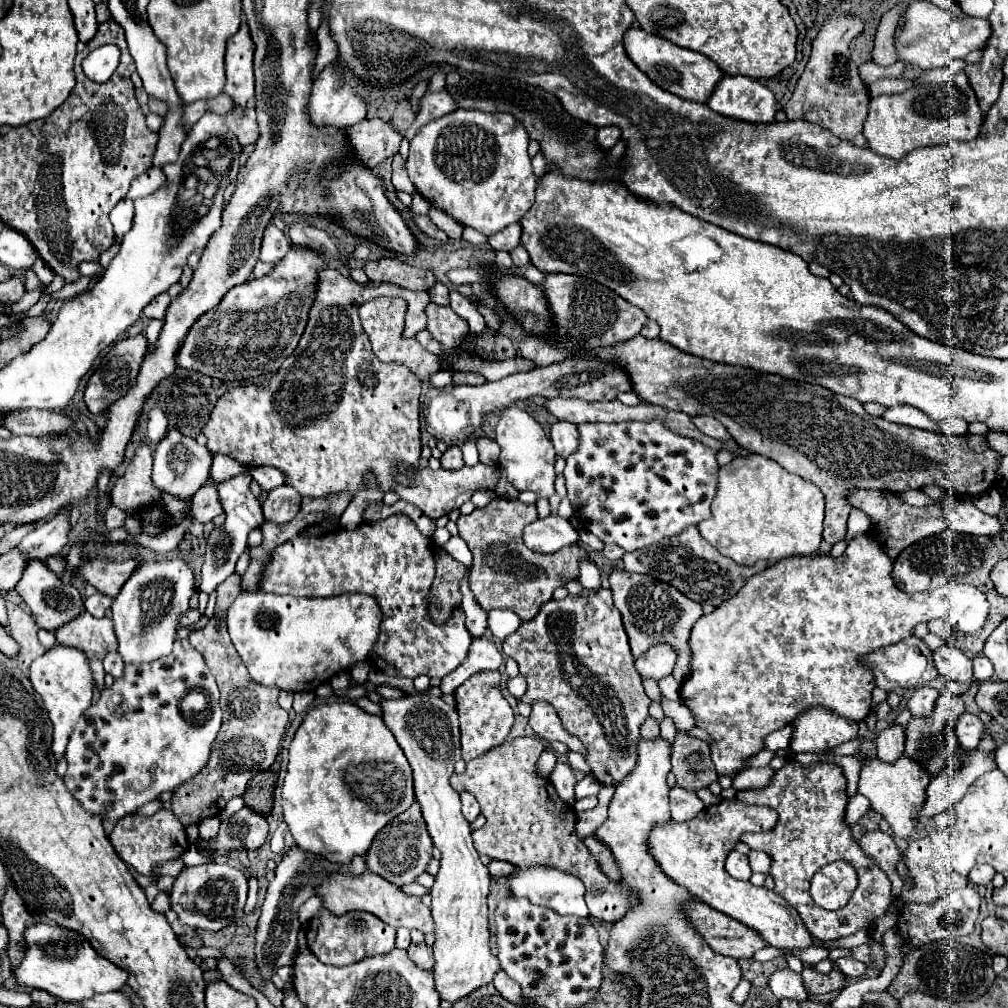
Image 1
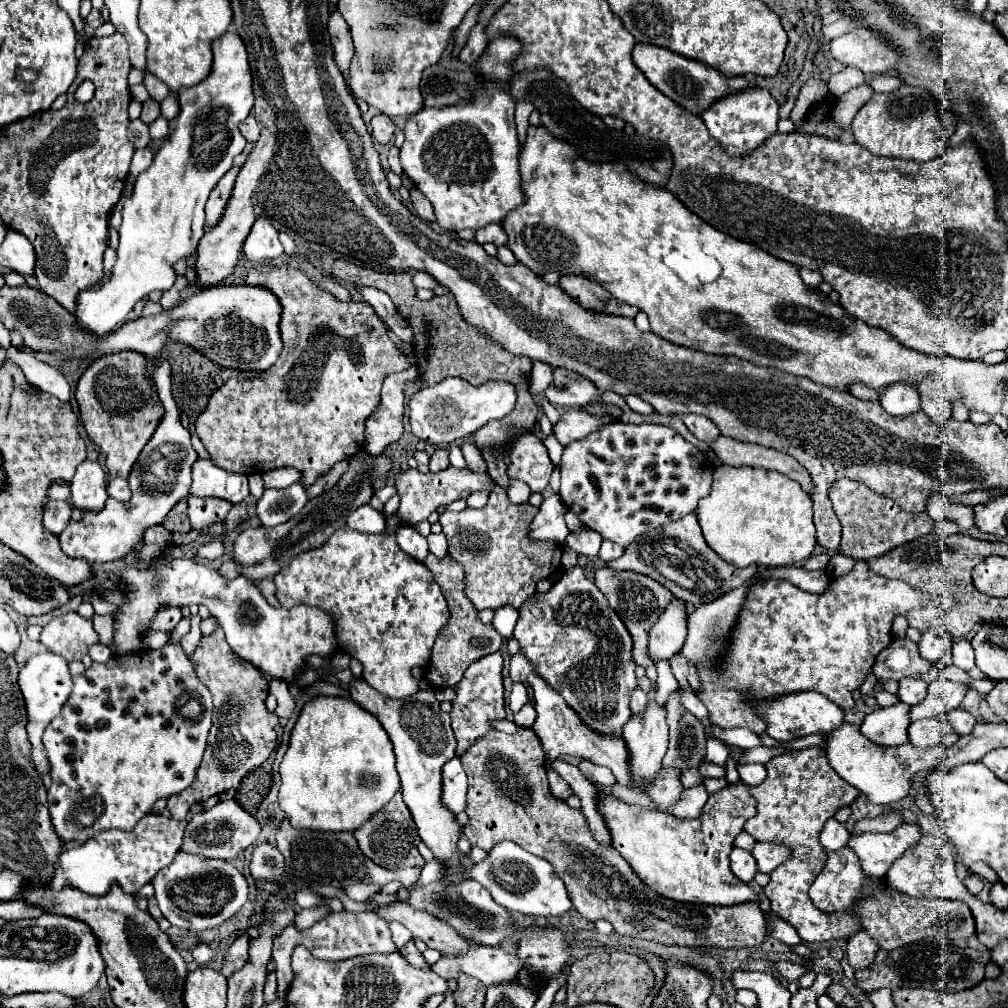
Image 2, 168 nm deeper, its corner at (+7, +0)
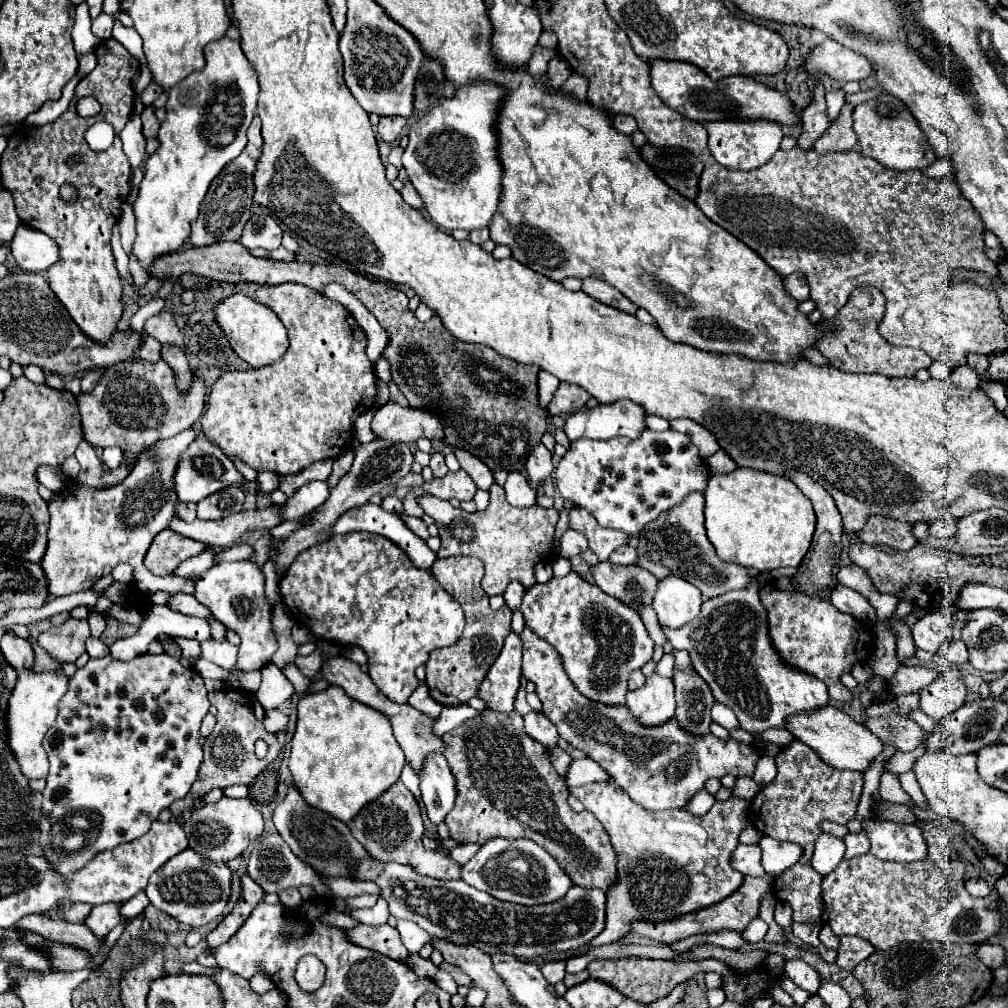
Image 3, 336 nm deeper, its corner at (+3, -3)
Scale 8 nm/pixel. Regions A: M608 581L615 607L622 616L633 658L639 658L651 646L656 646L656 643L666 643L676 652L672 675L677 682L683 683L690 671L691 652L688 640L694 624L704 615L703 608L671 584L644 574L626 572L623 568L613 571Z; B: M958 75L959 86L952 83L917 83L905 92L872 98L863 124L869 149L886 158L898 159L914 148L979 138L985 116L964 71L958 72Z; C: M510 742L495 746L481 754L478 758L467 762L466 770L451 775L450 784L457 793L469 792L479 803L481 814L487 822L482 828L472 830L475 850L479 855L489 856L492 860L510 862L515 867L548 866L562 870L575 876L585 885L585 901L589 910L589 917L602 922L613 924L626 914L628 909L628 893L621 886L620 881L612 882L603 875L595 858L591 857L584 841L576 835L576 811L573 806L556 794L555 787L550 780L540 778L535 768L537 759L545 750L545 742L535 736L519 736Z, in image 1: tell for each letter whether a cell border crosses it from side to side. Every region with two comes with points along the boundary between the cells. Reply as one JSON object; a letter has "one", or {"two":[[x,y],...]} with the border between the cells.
{"A":"one","B":"one","C":"one"}

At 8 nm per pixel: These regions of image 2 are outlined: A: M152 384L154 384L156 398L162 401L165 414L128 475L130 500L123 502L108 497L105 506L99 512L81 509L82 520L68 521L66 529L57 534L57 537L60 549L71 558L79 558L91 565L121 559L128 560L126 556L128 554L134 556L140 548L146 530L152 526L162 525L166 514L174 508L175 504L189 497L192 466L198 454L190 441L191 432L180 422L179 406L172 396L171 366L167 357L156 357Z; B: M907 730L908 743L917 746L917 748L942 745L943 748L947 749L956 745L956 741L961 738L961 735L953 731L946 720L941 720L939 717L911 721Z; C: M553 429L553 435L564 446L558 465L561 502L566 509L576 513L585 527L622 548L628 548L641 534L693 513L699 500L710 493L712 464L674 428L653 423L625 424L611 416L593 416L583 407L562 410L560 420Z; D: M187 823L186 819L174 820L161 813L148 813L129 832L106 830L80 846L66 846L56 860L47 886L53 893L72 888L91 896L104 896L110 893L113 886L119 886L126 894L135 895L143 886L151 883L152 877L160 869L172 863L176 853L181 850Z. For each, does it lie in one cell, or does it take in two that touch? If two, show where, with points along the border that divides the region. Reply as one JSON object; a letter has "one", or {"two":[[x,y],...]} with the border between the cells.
{"A":"one","B":"one","C":{"two":[[614,420],[611,423],[605,423],[579,439],[570,441],[564,446]]},"D":"one"}

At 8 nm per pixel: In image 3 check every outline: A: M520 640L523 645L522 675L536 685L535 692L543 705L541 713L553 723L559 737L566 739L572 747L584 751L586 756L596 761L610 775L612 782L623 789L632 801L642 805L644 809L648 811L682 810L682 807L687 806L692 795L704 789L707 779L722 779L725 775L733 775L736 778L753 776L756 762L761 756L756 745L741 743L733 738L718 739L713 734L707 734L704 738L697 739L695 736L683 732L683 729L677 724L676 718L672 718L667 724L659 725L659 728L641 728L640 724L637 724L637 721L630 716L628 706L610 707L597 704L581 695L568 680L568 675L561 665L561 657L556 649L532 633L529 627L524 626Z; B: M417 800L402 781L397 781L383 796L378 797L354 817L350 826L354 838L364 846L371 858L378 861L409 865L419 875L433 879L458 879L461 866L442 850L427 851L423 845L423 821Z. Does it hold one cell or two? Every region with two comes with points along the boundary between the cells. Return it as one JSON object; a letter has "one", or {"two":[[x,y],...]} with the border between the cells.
{"A":"one","B":"one"}

